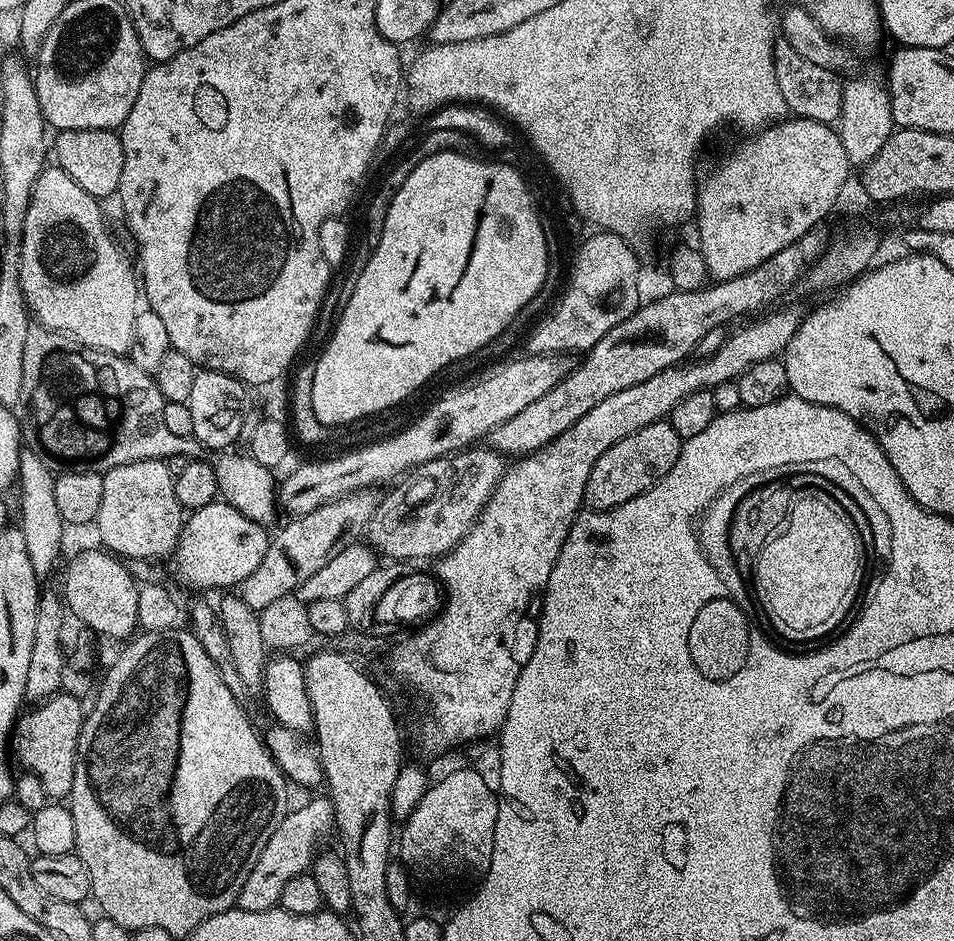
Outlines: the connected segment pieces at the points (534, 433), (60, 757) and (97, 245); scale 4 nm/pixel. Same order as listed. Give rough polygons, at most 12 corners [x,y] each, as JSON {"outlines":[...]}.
{"outlines":[[[820,230],[738,278],[672,290],[618,322],[554,390],[491,428],[523,458],[602,398],[685,363],[714,326],[784,295]],[[67,690],[16,721],[14,756],[68,798],[84,715]],[[41,170],[20,285],[37,325],[123,356],[138,276],[100,204]]]}

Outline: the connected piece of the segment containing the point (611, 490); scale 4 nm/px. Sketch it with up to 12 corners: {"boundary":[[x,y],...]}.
{"boundary":[[667,419],[594,462],[584,504],[605,512],[649,492],[678,462]]}

